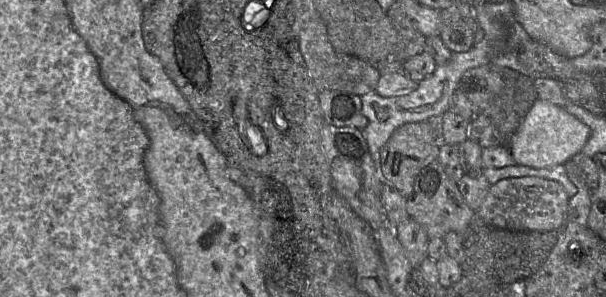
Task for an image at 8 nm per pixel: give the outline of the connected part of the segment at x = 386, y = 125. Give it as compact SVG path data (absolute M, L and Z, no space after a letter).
M484 37L482 41L476 43L468 52L453 52L446 64L437 65L435 72L425 77L418 84L416 90L408 95L382 97L374 91L361 96L362 114L369 121L368 125L361 132L375 163L379 165L380 150L396 129L408 123L422 122L428 119L440 119L444 113L450 111L451 97L459 89L463 74L471 68L480 67L490 62L491 46Z

